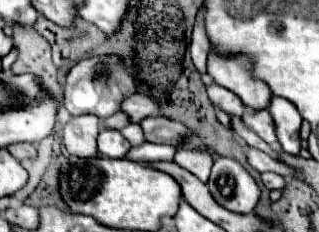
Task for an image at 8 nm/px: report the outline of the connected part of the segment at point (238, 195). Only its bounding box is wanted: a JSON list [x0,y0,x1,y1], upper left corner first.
[208,156,260,214]

